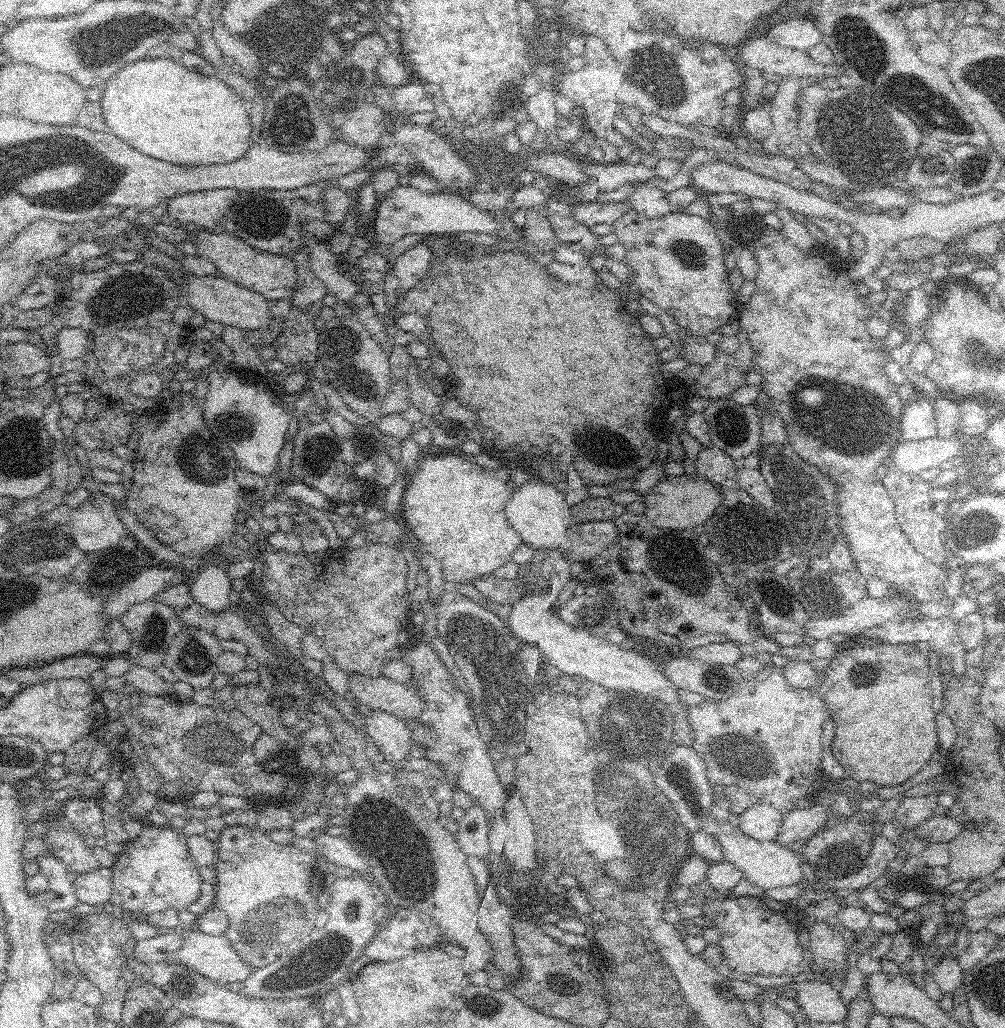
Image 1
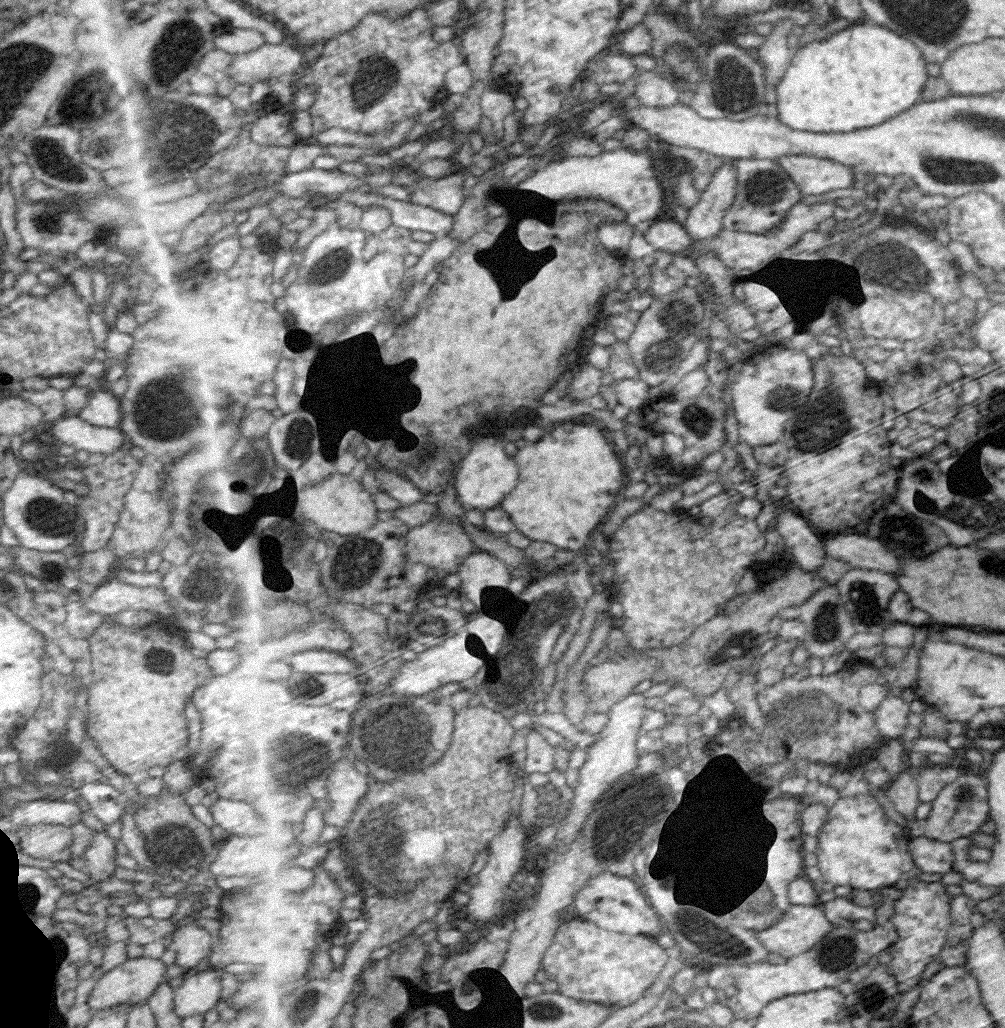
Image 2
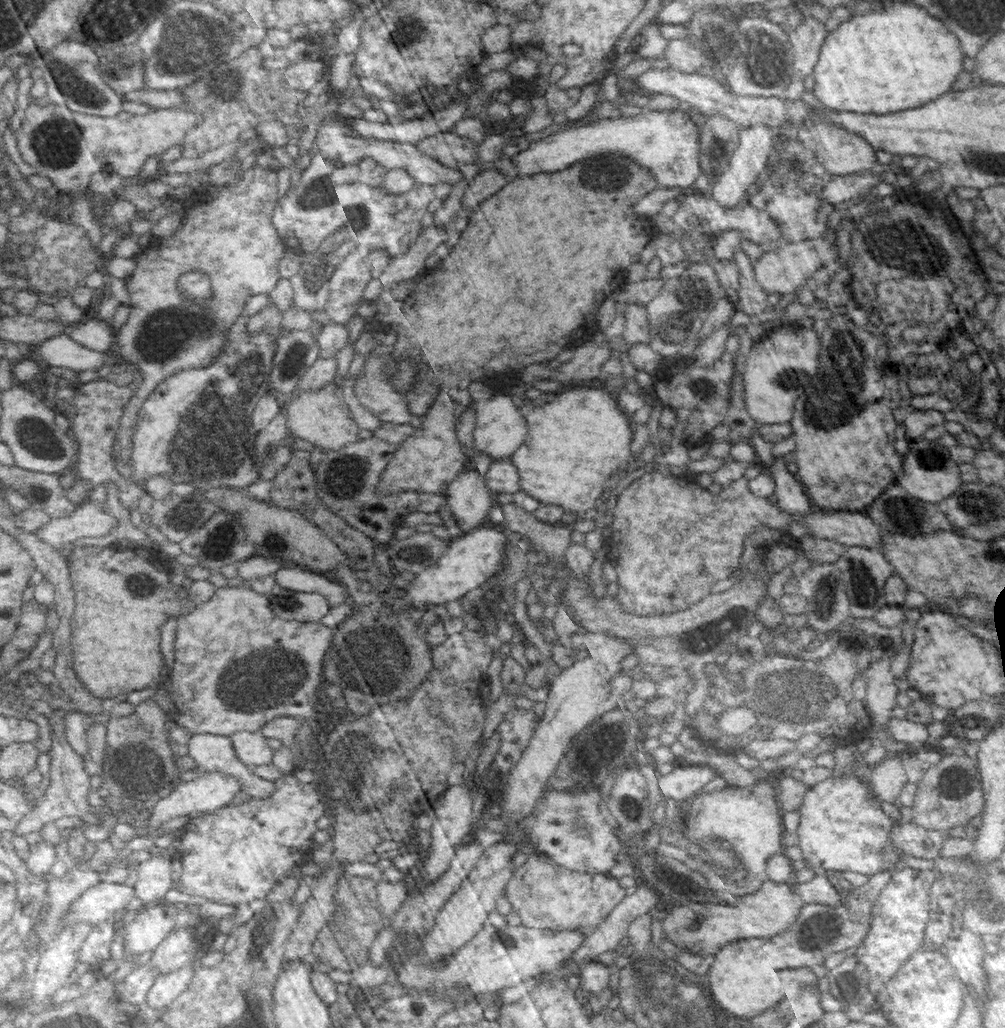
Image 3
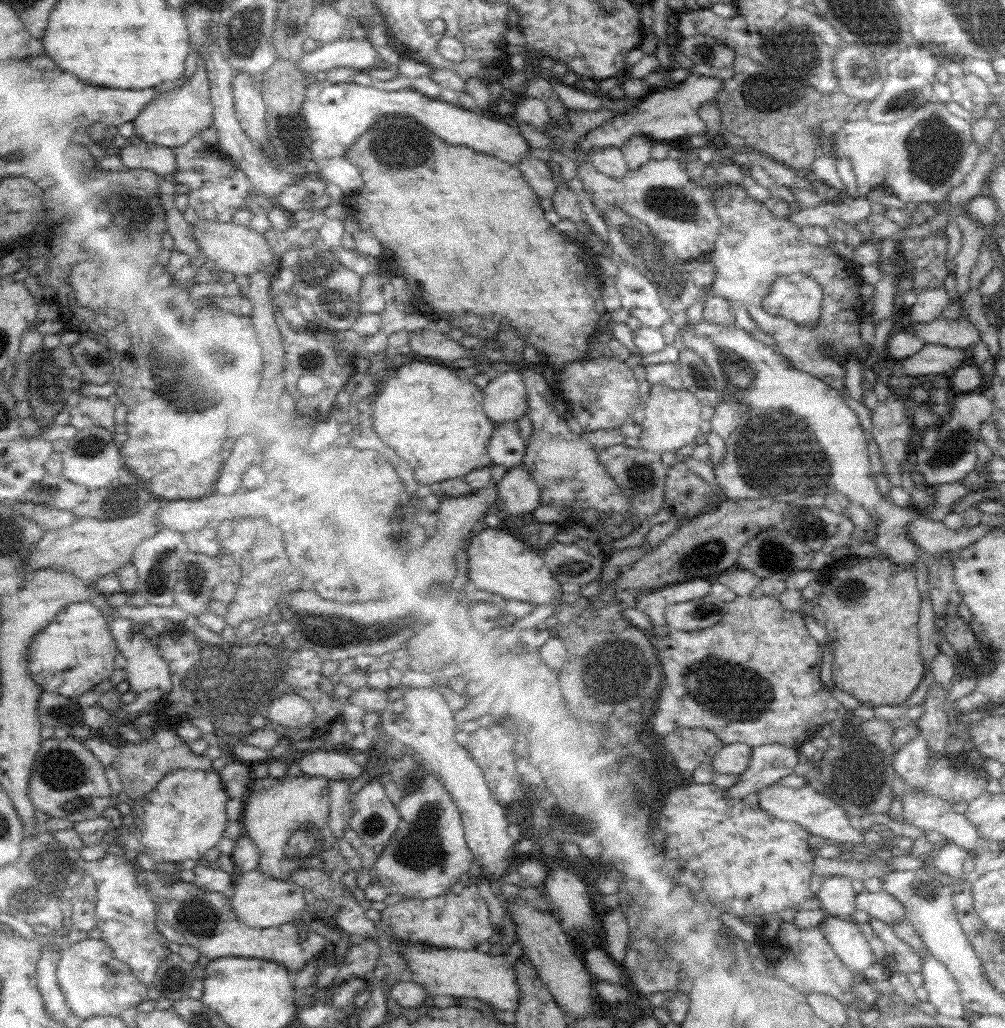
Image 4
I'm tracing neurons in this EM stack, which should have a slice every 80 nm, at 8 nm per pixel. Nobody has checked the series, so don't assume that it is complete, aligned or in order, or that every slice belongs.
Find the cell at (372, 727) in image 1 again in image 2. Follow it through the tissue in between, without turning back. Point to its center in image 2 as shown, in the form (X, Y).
(612, 756)

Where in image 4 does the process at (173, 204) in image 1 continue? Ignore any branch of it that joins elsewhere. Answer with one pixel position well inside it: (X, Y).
(175, 119)

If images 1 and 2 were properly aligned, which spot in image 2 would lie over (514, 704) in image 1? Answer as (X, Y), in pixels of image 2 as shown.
(507, 675)

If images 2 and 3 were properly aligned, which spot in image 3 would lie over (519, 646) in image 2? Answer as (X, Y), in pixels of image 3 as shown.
(500, 576)

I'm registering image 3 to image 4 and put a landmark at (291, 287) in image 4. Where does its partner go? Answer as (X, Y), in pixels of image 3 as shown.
(716, 310)

